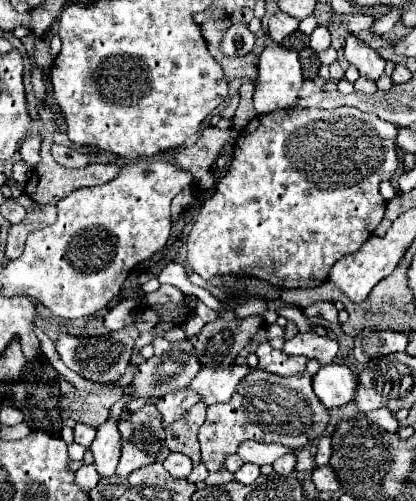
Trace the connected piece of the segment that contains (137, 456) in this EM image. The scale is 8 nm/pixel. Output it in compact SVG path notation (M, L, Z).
M153 404L143 406L127 420L119 422L119 434L123 448L117 464L117 476L129 476L141 466L163 462L169 454L167 444L163 444L165 430L161 426L161 416Z

